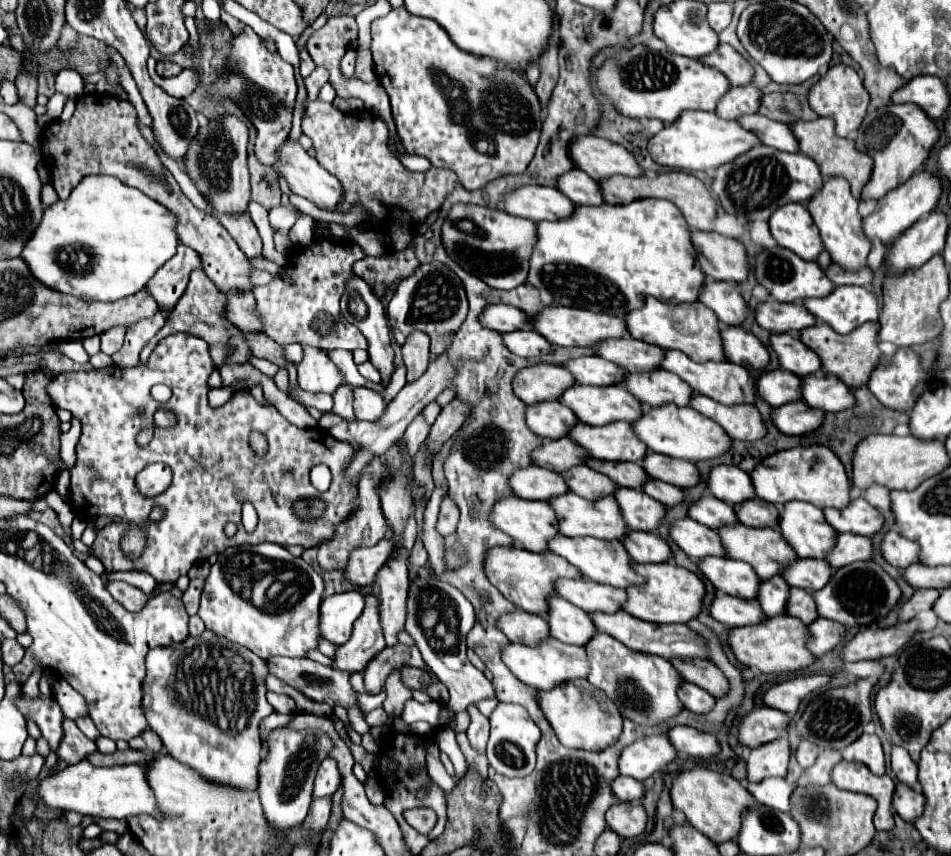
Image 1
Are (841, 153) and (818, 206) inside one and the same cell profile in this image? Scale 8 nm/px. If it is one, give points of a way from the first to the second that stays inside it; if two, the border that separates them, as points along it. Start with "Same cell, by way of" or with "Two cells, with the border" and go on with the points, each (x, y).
Two cells, with the border (825, 178), (844, 178), (850, 184), (852, 195), (860, 201)

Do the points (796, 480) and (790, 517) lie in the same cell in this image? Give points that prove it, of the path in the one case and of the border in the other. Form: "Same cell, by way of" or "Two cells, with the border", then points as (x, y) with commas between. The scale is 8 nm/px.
Two cells, with the border (779, 508), (787, 504), (787, 502), (801, 501), (823, 509)

